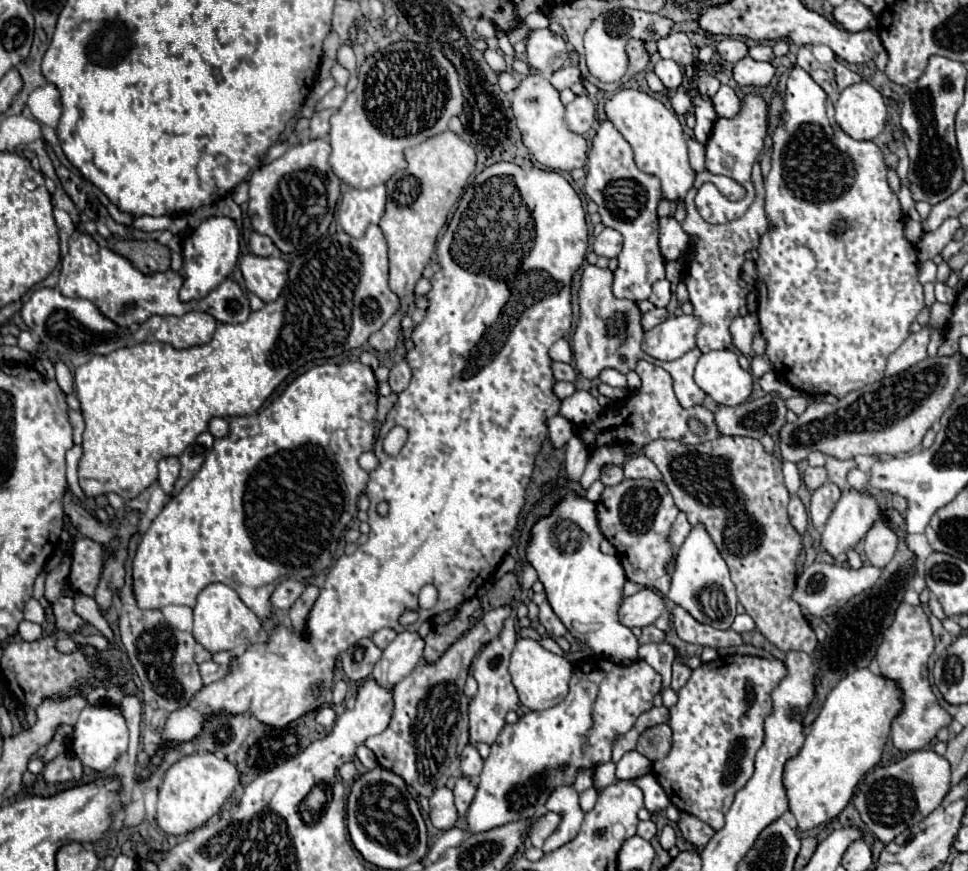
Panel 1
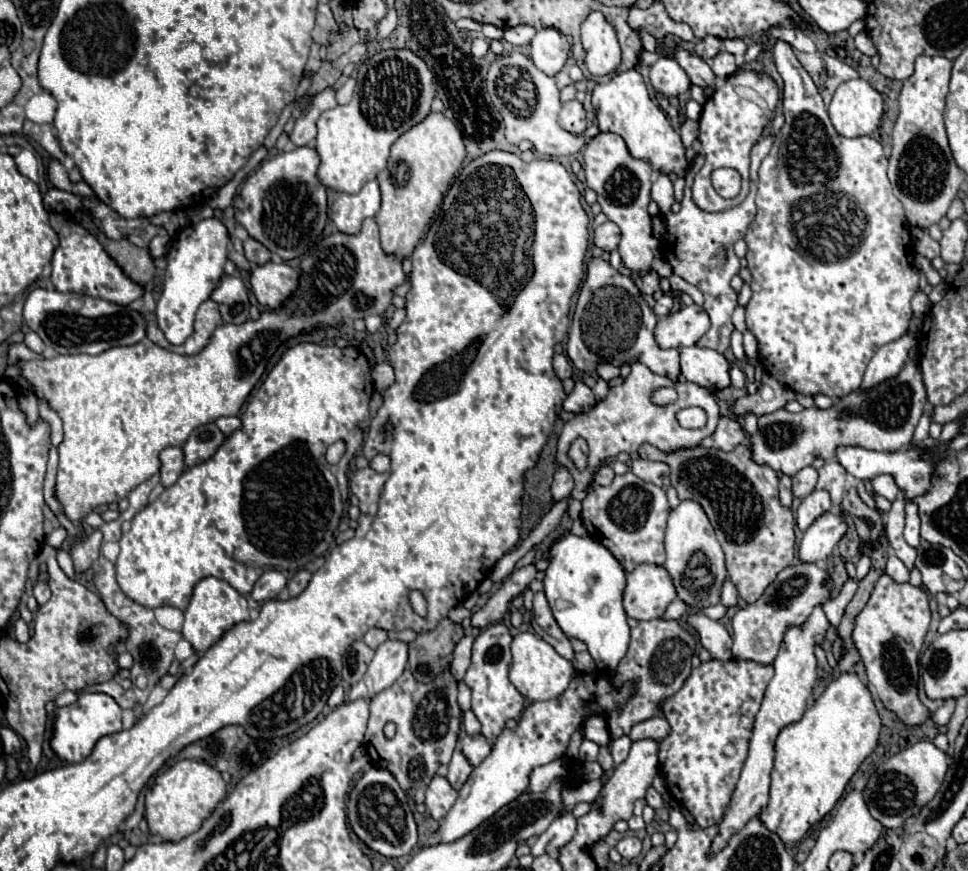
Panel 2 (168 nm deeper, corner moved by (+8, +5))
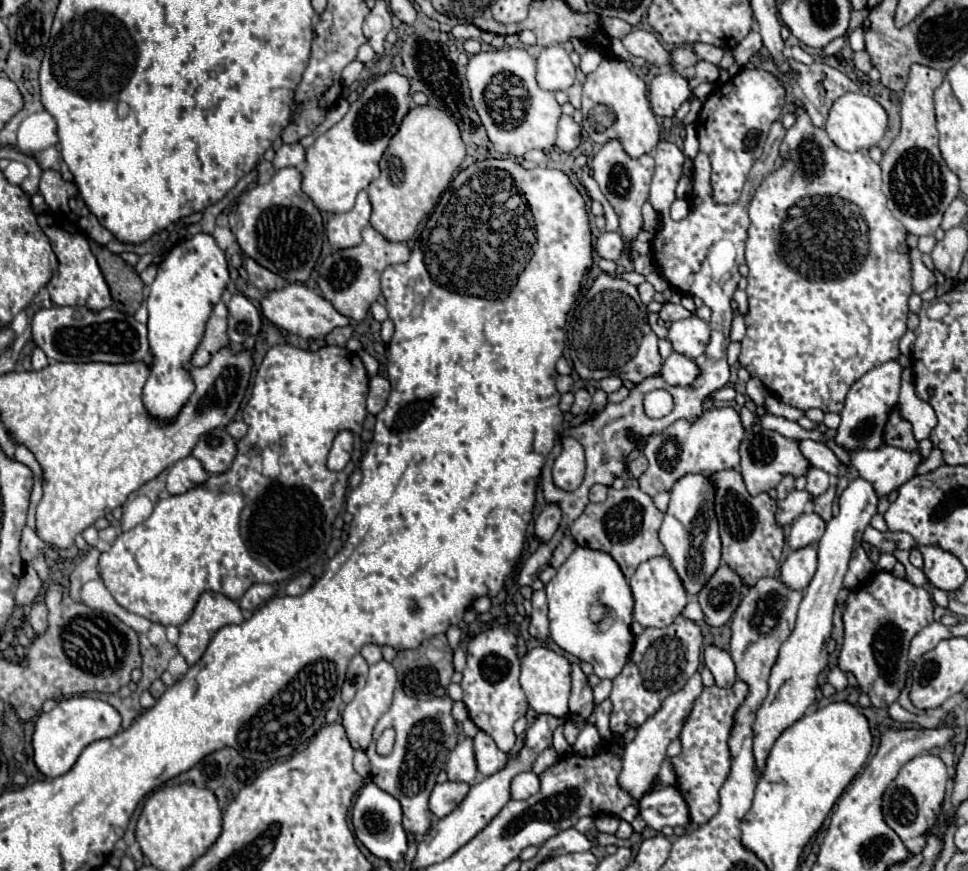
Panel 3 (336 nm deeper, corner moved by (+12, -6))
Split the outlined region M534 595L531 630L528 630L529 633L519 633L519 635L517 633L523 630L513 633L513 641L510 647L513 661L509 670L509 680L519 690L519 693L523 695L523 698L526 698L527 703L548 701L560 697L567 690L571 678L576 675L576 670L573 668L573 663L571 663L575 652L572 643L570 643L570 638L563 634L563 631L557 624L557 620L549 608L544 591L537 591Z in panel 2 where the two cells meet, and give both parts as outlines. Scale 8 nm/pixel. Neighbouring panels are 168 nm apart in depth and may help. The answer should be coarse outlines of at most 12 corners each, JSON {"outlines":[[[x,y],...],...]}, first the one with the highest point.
{"outlines":[[[544,591],[534,595],[531,631],[573,661],[570,638],[563,634]],[[513,633],[509,680],[527,703],[560,697],[573,663],[539,635]]]}

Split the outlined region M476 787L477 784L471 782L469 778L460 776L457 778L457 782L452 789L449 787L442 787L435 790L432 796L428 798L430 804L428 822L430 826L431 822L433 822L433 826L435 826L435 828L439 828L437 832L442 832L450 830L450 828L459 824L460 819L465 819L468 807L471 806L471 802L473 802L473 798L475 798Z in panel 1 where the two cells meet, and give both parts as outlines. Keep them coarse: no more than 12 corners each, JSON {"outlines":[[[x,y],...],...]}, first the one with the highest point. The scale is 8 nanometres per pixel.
{"outlines":[[[462,776],[452,791],[459,819],[465,819],[477,784]],[[449,787],[428,798],[428,822],[450,830],[460,819]]]}

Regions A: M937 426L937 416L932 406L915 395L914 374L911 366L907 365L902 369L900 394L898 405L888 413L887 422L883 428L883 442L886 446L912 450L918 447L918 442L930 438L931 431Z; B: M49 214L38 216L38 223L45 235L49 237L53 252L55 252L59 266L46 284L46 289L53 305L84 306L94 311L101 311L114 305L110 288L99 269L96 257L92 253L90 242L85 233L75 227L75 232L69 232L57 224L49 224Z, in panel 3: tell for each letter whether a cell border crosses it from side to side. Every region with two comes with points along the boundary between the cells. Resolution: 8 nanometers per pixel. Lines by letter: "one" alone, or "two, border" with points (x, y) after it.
A: two, border (899, 404), (899, 412), (911, 425), (912, 435), (917, 443)
B: one

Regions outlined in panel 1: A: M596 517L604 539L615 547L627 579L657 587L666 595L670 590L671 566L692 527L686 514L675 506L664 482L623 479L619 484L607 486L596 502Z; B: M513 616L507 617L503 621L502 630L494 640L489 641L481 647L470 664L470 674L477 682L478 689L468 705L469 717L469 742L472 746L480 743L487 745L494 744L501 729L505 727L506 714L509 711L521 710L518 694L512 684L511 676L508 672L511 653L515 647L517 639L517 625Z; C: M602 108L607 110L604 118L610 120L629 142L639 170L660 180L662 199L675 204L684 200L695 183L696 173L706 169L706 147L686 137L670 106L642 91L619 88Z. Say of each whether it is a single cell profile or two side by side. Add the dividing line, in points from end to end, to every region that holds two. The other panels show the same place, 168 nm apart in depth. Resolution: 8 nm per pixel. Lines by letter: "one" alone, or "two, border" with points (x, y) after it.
A: two, border (680, 512), (671, 524), (667, 536), (671, 557), (674, 560)
B: one
C: two, border (687, 137), (688, 160), (690, 167), (695, 173)

